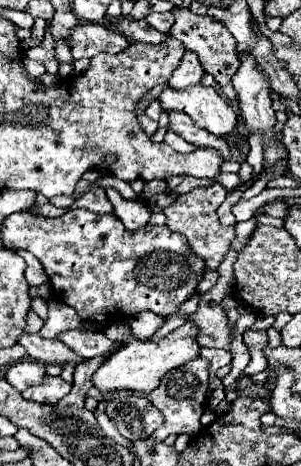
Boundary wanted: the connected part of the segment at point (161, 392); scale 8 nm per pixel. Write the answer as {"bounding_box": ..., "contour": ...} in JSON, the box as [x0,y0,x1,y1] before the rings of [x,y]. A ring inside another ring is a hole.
{"bounding_box":[148,356,210,442],"contour":[[[196,356],[194,360],[178,366],[176,370],[166,372],[164,378],[160,380],[160,386],[148,394],[150,402],[164,416],[164,424],[156,430],[156,434],[152,434],[152,438],[156,442],[162,442],[168,434],[194,434],[196,430],[202,428],[200,416],[204,412],[206,392],[208,392],[208,384],[210,384],[208,368],[210,368],[210,362],[204,360],[202,356]]]}

